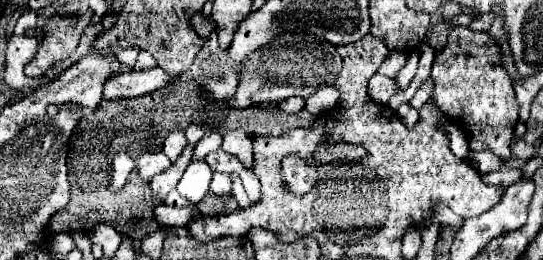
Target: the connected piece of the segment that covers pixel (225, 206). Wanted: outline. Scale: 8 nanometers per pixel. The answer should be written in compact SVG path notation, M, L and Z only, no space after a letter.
M209 192L203 202L199 202L199 208L201 208L201 214L203 216L221 216L221 214L229 214L233 210L241 210L241 206L237 204L235 196L233 194L227 194L225 198L221 196L215 196L213 192Z

